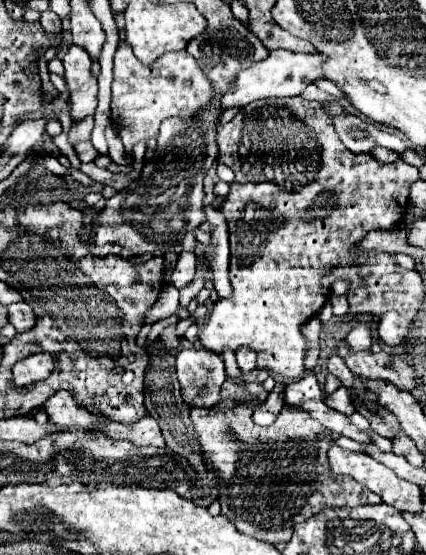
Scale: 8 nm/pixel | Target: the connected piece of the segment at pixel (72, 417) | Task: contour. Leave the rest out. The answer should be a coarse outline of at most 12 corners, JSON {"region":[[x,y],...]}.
{"region":[[67,391],[47,399],[43,409],[59,427],[103,429],[103,415],[79,407]]}

